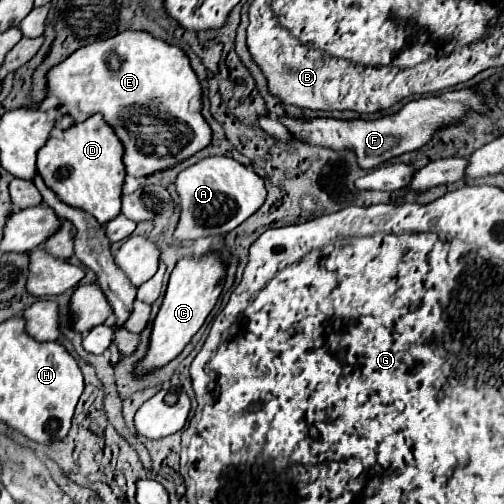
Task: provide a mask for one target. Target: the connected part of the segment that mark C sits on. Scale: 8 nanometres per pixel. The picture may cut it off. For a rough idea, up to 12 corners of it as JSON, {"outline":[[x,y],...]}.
{"outline":[[217,254],[171,272],[137,378],[163,368],[221,294]]}

